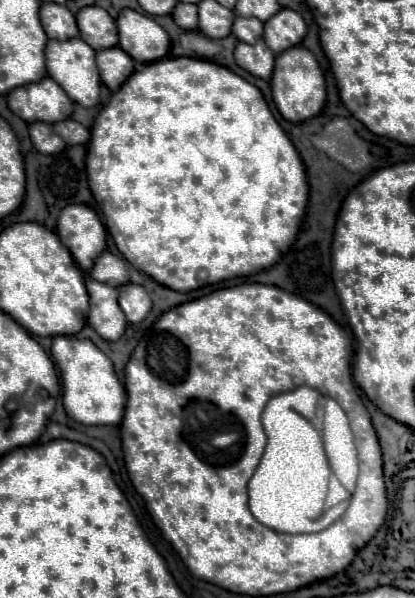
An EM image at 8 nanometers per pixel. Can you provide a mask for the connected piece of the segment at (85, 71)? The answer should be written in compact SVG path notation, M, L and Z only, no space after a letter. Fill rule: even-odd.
M79 37L67 39L67 41L49 41L45 49L45 63L47 63L47 73L61 83L65 93L79 105L83 107L95 107L99 103L99 89L101 89L101 79L99 71L95 65L95 51Z

